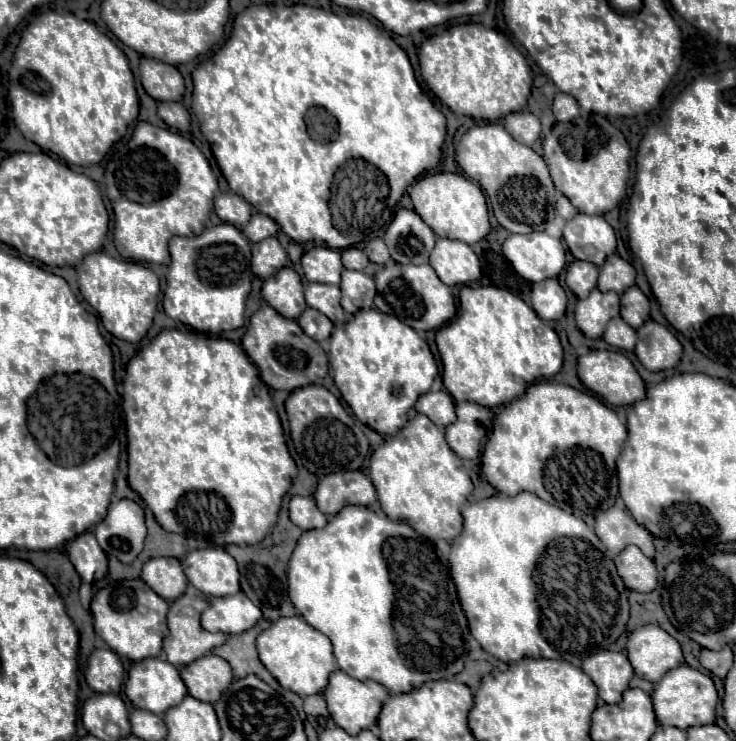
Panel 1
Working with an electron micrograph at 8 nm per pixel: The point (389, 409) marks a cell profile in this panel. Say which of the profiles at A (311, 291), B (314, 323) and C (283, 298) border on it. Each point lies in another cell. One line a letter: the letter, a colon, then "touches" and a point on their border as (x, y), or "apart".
A: touches (342, 323)
B: touches (330, 334)
C: apart

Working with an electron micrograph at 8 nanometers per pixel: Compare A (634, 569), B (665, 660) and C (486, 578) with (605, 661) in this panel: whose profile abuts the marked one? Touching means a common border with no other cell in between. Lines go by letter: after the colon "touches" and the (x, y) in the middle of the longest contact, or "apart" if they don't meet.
A: apart
B: touches (630, 662)
C: touches (593, 653)

